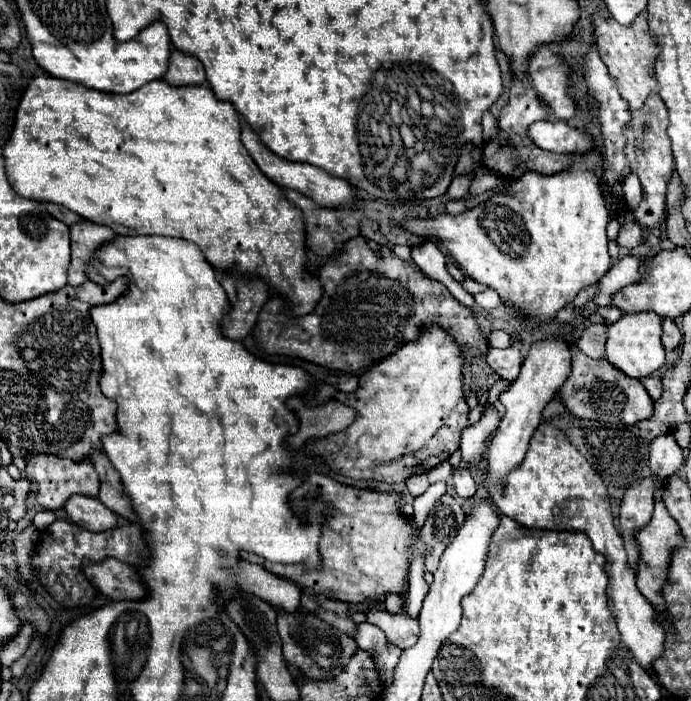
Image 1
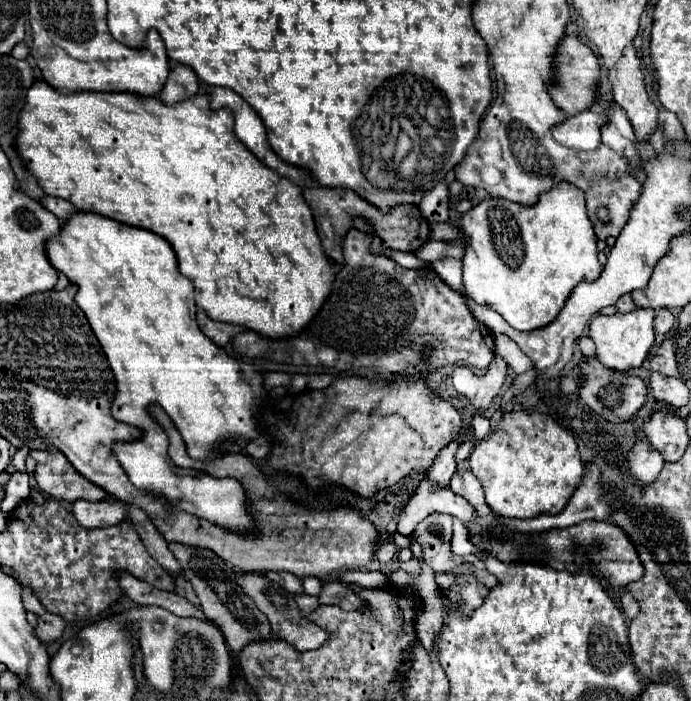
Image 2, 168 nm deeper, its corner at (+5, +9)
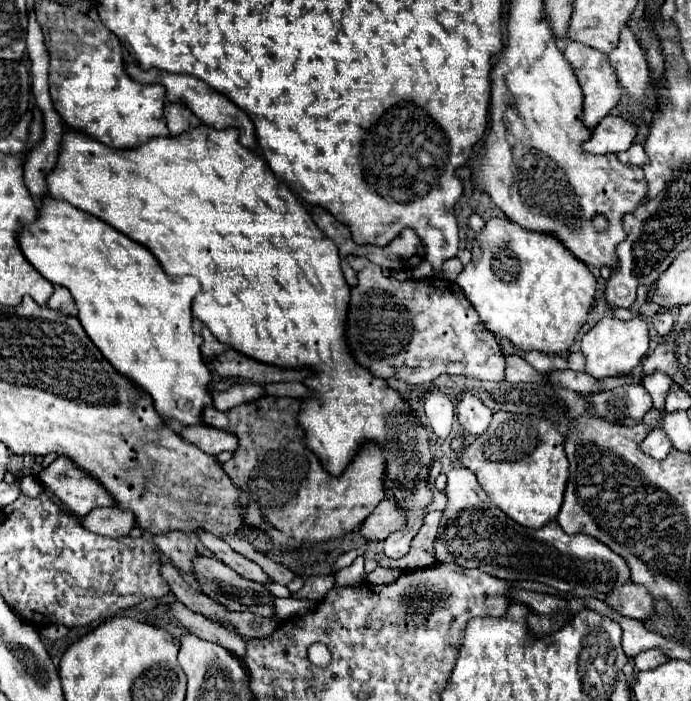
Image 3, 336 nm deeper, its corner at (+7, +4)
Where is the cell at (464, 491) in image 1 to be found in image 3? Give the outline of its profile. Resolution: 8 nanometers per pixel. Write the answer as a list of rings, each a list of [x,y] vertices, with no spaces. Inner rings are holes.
[[[456,467],[446,475],[448,505],[438,527],[436,561],[480,569],[500,579],[540,581],[560,593],[586,587],[606,595],[612,589],[630,583],[630,567],[624,559],[594,537],[586,533],[568,535],[556,521],[550,521],[540,529],[526,529],[488,501],[488,495],[482,491],[472,471]]]

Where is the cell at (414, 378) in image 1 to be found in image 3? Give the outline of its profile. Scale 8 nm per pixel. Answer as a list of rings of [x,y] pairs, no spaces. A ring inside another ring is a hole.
[[[262,395],[260,399],[242,403],[238,407],[232,407],[230,411],[216,411],[214,407],[204,409],[206,425],[234,433],[240,441],[240,447],[234,451],[232,461],[224,463],[224,471],[242,489],[240,503],[246,505],[244,523],[250,527],[262,527],[262,529],[270,531],[274,543],[280,543],[284,549],[294,549],[302,543],[312,545],[318,541],[340,537],[346,531],[356,529],[374,511],[374,507],[384,499],[386,459],[382,455],[380,445],[374,441],[366,441],[358,449],[354,459],[346,465],[342,475],[330,475],[324,469],[322,461],[304,443],[306,435],[296,419],[298,411],[300,411],[300,403],[302,403],[302,399]]]

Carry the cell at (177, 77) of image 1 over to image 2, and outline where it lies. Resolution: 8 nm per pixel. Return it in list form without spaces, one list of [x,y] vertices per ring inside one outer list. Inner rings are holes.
[[[174,66],[170,70],[170,76],[166,80],[164,90],[160,92],[160,100],[166,104],[178,104],[182,100],[188,100],[190,96],[198,94],[198,76],[188,66]]]

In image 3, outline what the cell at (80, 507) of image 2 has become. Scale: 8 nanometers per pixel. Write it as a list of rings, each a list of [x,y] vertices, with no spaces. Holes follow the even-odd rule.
[[[100,507],[92,509],[86,517],[82,517],[82,525],[84,529],[104,537],[120,537],[128,535],[134,527],[134,515],[118,507]]]

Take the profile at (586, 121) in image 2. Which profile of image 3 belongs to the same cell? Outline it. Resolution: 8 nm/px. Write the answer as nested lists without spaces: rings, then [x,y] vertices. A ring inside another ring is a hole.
[[[606,115],[594,129],[588,141],[582,143],[586,153],[618,153],[634,143],[636,127],[632,121],[622,117]]]

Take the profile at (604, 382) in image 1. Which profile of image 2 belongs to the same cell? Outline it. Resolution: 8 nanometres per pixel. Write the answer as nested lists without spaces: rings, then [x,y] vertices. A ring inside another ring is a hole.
[[[596,358],[584,360],[578,368],[578,374],[584,374],[582,384],[578,388],[580,400],[588,404],[598,416],[602,416],[608,422],[626,422],[636,416],[636,412],[646,404],[648,400],[648,386],[638,376],[628,376],[622,372],[614,372],[610,368],[604,368]]]

